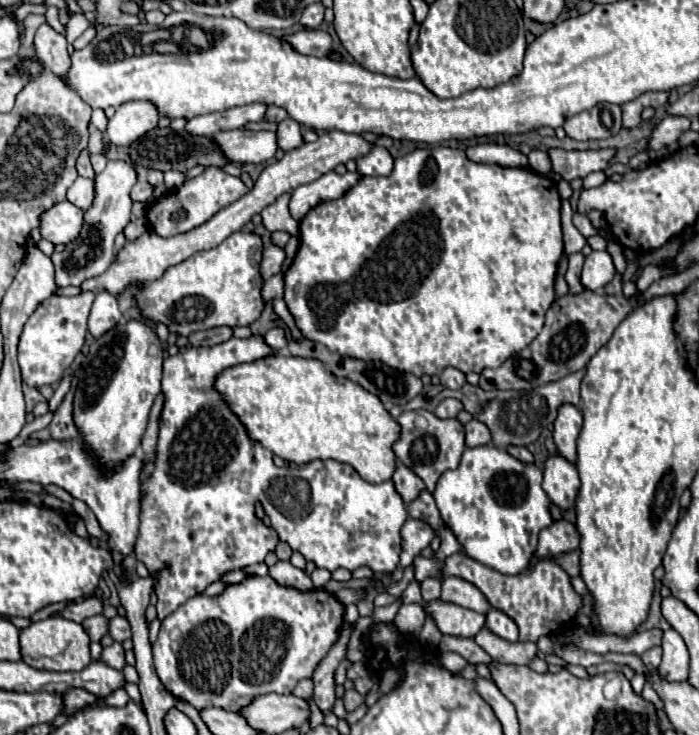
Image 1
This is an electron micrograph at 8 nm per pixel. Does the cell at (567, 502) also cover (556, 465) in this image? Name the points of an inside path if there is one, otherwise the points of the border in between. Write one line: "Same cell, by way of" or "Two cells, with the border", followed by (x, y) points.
Same cell, by way of (568, 502), (571, 494), (563, 486)

